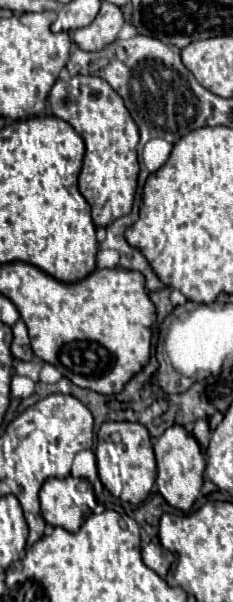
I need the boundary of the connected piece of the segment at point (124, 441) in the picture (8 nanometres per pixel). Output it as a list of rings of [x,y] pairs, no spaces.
[[[128,421],[102,423],[98,431],[96,465],[98,465],[100,481],[114,497],[128,503],[142,503],[156,481],[156,459],[154,459],[152,441],[146,427],[140,423],[128,423]]]

